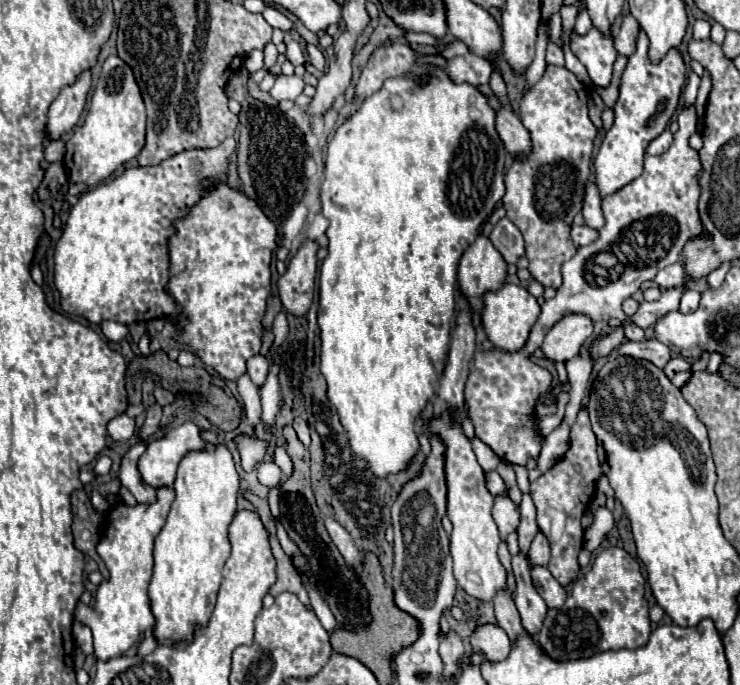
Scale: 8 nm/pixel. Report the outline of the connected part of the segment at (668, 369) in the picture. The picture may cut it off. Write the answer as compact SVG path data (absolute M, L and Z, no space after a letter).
M680 356L672 358L672 360L664 366L664 374L666 374L668 378L674 378L674 374L680 372L680 370L690 370L690 362L686 362L686 360L680 358Z

